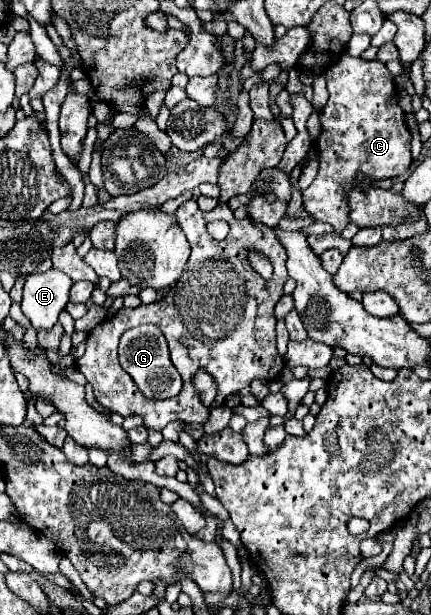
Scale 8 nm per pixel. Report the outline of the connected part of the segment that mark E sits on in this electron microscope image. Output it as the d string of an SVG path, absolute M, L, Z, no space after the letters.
M58 269L28 275L22 289L22 313L36 329L54 327L68 303L70 287L70 277Z

